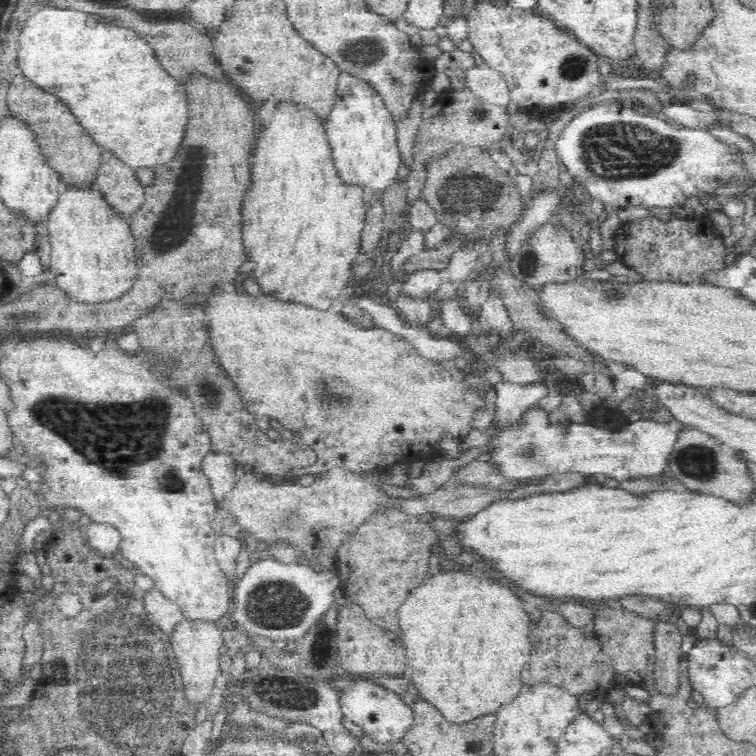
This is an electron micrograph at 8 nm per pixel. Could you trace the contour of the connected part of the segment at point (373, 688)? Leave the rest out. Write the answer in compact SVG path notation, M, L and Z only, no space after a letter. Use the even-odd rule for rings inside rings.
M370 677L359 678L344 686L342 690L338 690L338 700L344 719L358 726L361 732L378 742L383 748L400 741L414 722L413 707L408 706L402 698L403 695L384 688L373 682Z

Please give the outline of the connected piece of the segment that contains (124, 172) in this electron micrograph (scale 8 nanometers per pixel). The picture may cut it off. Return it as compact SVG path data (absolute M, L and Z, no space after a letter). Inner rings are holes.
M104 150L101 160L93 186L101 190L114 210L129 219L143 205L146 189L138 180L136 170L126 166L112 152Z

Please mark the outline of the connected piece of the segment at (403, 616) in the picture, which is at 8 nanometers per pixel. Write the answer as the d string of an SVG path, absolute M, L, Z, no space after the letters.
M442 562L436 576L422 582L404 598L397 618L408 650L408 670L418 696L433 704L450 723L468 723L478 718L478 714L494 714L508 700L512 700L520 688L520 672L530 658L531 643L528 638L530 618L522 608L520 598L508 586L494 582L490 576L476 576L470 568L460 568L461 564Z

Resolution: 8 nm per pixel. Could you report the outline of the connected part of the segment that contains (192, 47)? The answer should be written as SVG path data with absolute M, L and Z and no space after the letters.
M116 6L116 8L122 10L120 18L106 18L106 16L102 16L102 18L106 22L114 22L118 26L130 26L132 30L138 30L138 34L142 34L142 38L146 38L146 42L150 42L150 46L154 46L154 52L158 54L158 60L162 62L162 66L166 66L168 74L174 74L174 78L182 78L182 82L186 84L194 70L198 70L200 74L204 72L210 78L214 76L218 79L224 76L222 68L214 60L214 50L212 50L214 40L208 34L198 30L198 28L204 28L202 24L192 24L190 20L158 22L158 20L148 20L146 12L142 12L142 10L124 8L124 6Z

